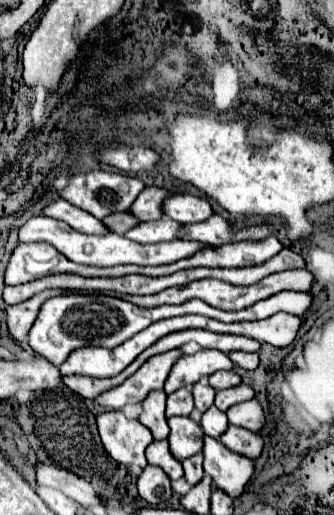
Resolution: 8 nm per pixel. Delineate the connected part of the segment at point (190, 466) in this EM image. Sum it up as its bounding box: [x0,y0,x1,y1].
[182,454,204,486]

